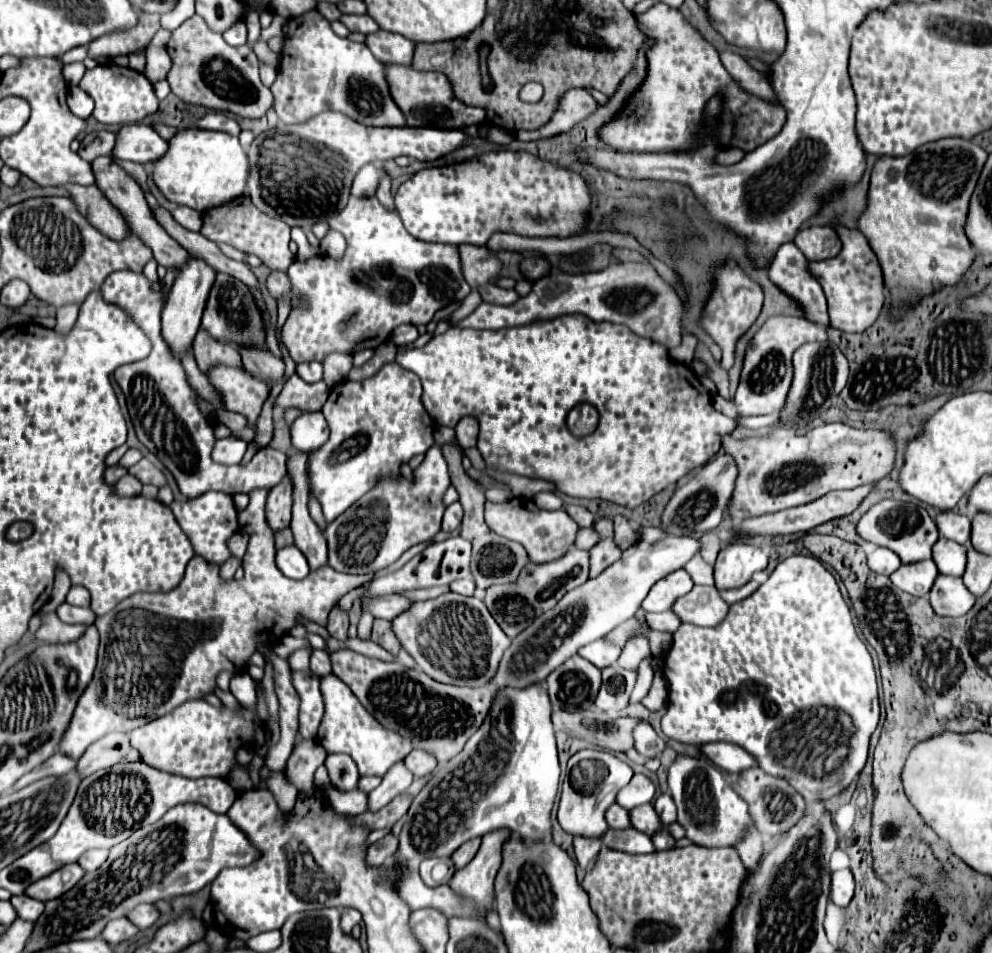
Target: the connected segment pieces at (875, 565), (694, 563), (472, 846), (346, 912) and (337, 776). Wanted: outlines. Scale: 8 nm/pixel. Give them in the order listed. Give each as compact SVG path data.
M876 548L874 552L868 554L868 566L872 572L890 576L894 570L900 568L900 558L898 554L894 554L890 548Z
M694 556L686 566L688 574L692 576L694 584L704 584L704 586L714 586L714 578L712 578L712 572L714 568L702 558L702 556Z
M474 838L470 842L464 842L454 854L452 854L452 860L456 864L456 868L464 868L472 858L474 854L478 852L478 846L480 846L480 838Z
M342 908L342 930L346 934L350 934L352 926L358 924L358 922L362 922L362 914L358 910L354 910L354 908Z
M328 754L326 768L330 774L330 780L340 790L356 790L358 788L358 768L354 760L346 754Z

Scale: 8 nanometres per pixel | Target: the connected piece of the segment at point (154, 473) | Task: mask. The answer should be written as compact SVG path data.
M142 458L138 464L130 466L130 468L128 468L128 474L136 476L142 484L154 484L154 486L158 486L158 488L162 488L162 486L166 484L164 474L162 474L150 460L146 460L146 458Z

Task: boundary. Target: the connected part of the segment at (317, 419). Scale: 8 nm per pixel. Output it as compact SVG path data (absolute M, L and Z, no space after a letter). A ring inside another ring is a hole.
M302 412L290 426L292 446L310 454L328 440L328 424L320 412Z

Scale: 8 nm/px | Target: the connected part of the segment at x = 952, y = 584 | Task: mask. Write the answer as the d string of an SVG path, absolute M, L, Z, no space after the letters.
M940 574L938 580L934 580L934 586L930 590L930 604L938 616L964 616L974 606L974 602L974 594L966 590L960 578Z

